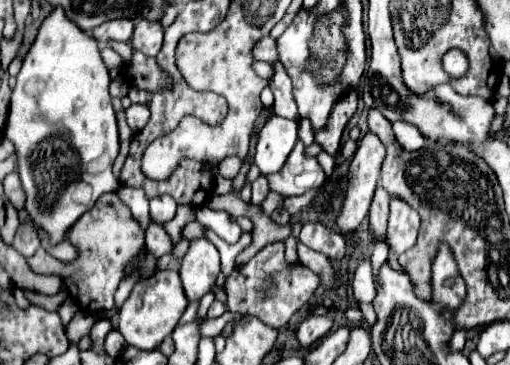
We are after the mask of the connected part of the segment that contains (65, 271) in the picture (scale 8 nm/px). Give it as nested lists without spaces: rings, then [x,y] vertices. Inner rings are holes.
[[[116,192],[102,194],[94,208],[84,212],[80,220],[66,232],[66,240],[78,248],[78,258],[72,262],[60,262],[54,256],[46,254],[46,250],[38,250],[32,258],[28,258],[28,266],[36,274],[52,274],[62,276],[64,284],[76,288],[78,304],[88,312],[104,312],[114,306],[114,294],[118,284],[126,274],[126,266],[140,254],[144,248],[144,234],[138,222],[132,218],[130,208],[118,198]]]

